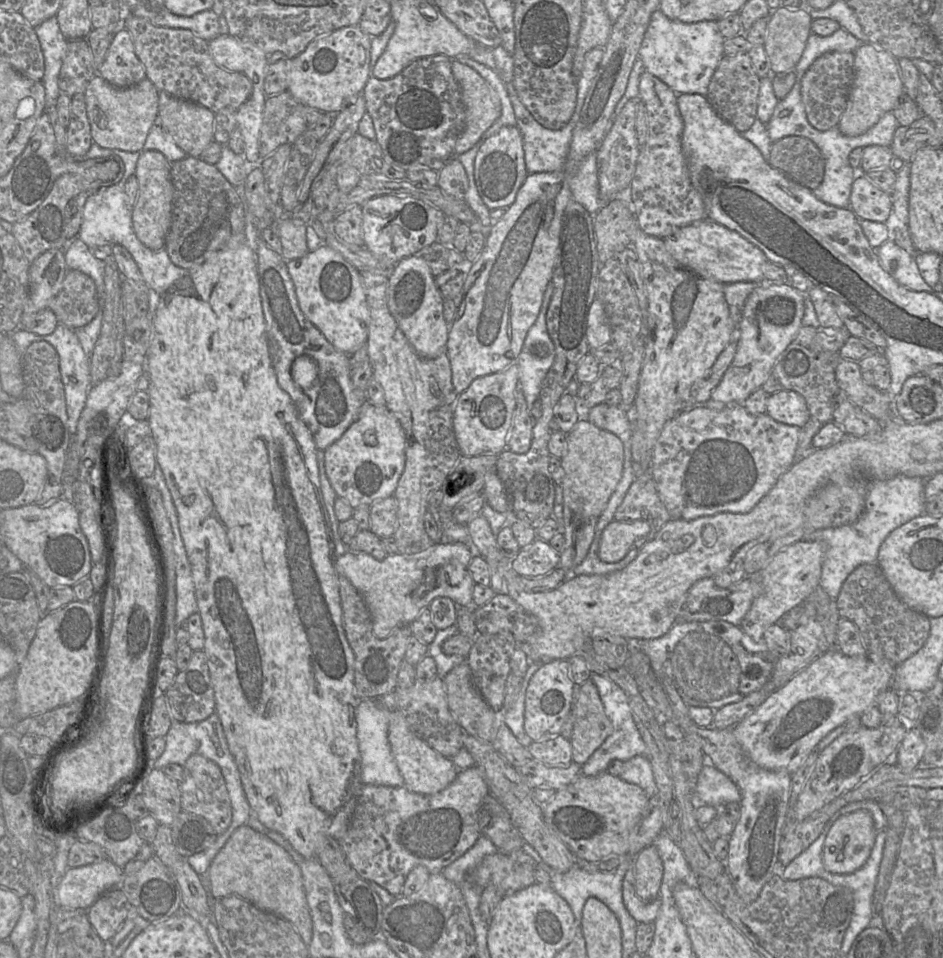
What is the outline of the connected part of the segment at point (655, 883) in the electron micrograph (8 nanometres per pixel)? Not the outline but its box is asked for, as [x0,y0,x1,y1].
[631,844,663,901]

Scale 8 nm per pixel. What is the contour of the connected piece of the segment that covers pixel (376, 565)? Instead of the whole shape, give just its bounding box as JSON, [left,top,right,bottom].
[335,543,475,639]

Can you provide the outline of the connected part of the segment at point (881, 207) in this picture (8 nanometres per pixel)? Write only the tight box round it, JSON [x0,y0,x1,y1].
[850,174,892,223]

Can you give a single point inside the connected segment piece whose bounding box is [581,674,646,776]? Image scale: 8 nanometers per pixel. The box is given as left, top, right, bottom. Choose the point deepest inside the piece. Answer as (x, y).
(625, 742)

